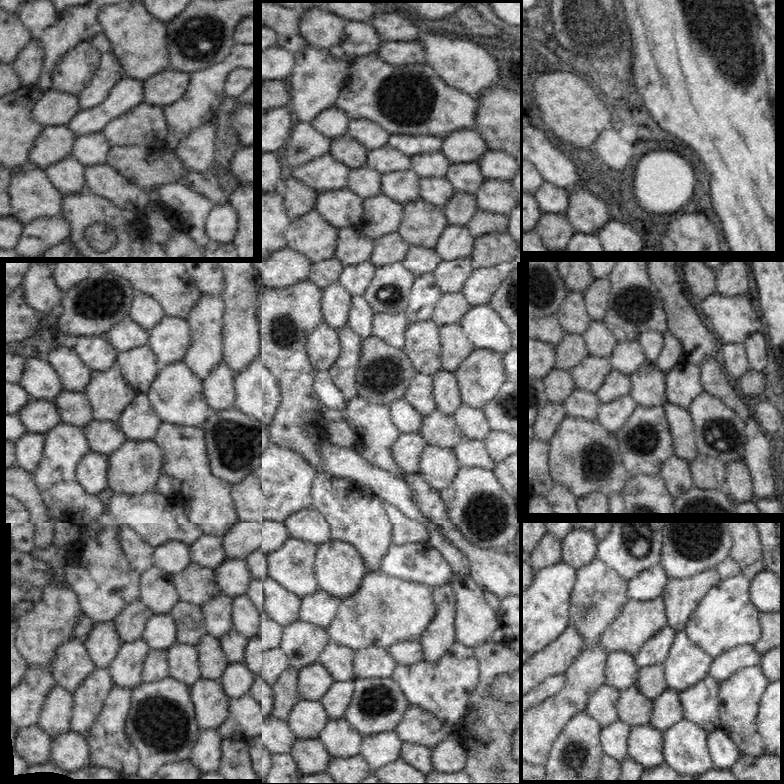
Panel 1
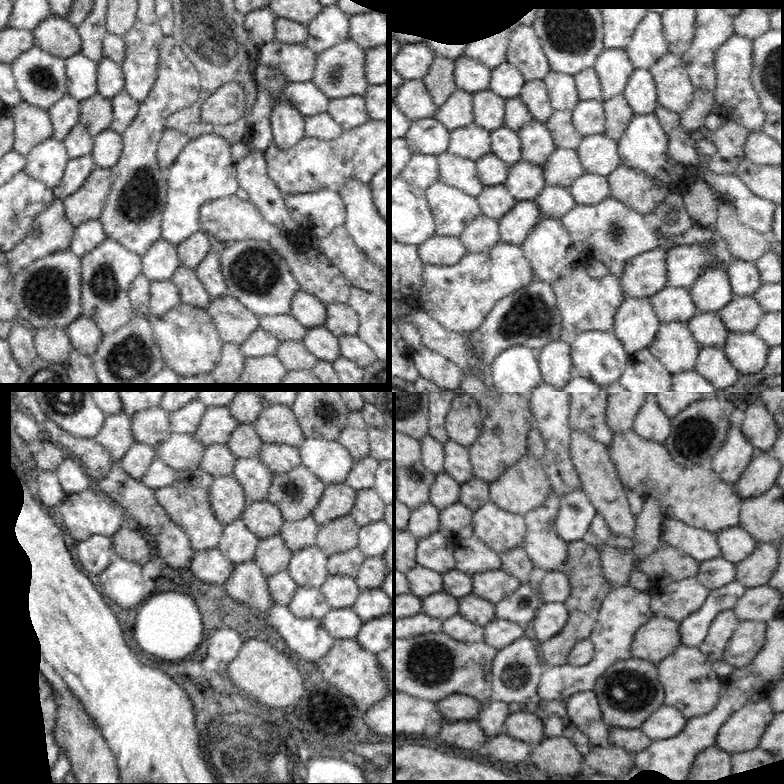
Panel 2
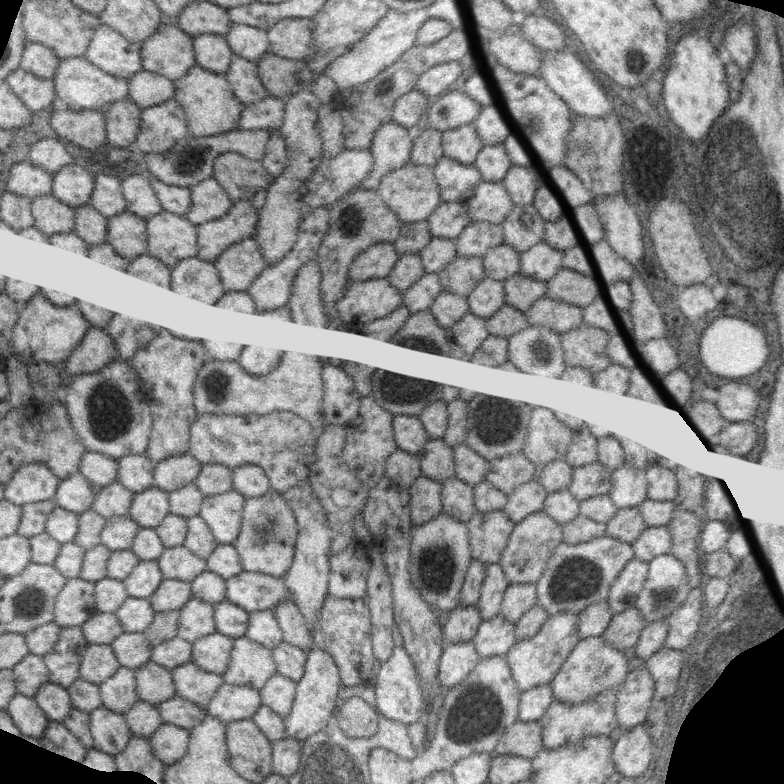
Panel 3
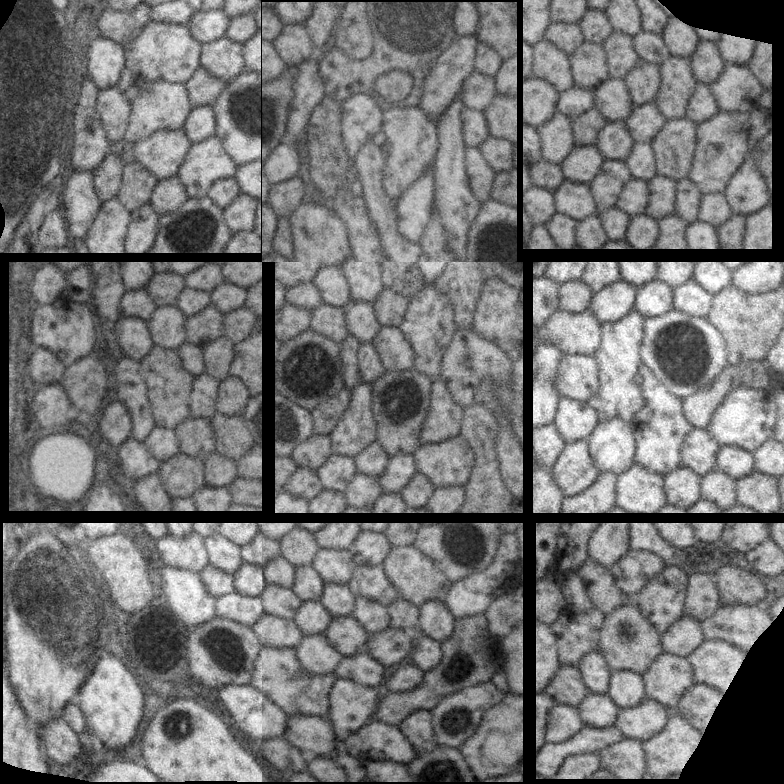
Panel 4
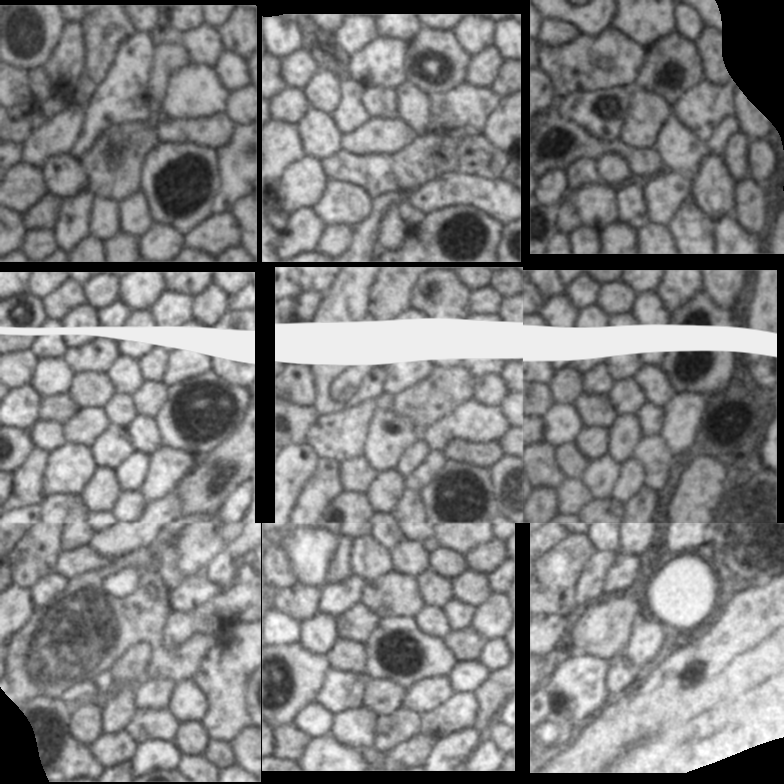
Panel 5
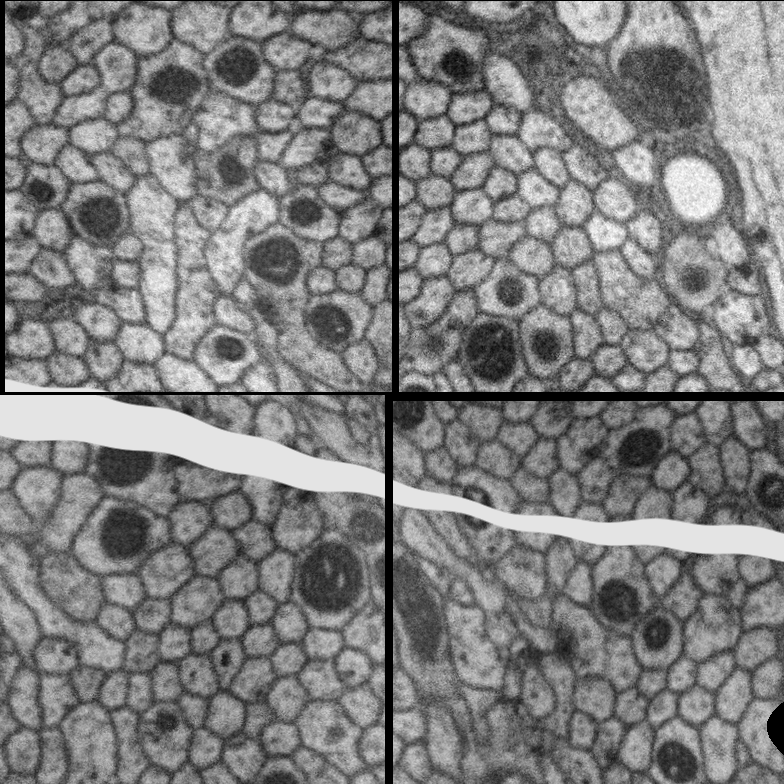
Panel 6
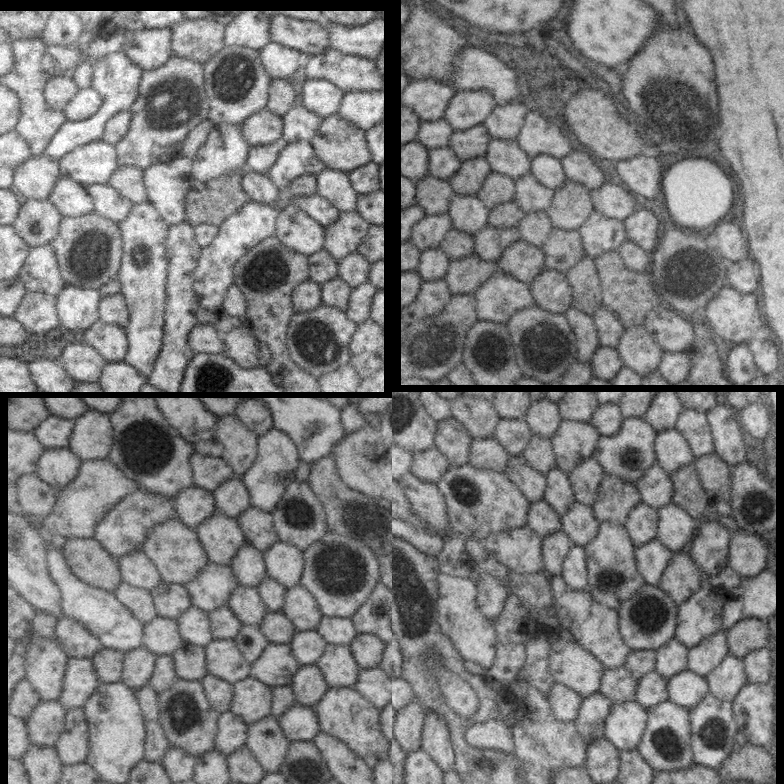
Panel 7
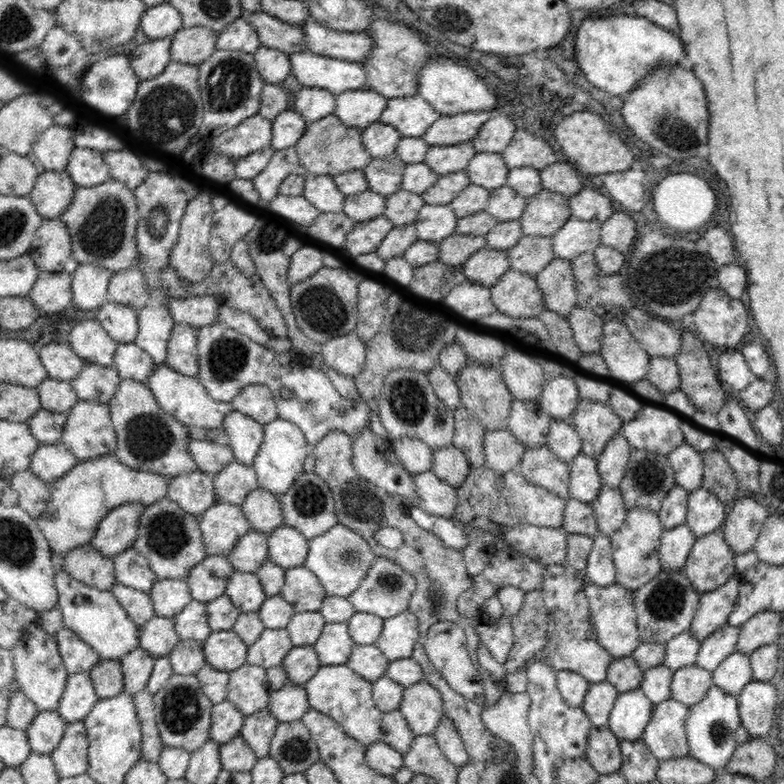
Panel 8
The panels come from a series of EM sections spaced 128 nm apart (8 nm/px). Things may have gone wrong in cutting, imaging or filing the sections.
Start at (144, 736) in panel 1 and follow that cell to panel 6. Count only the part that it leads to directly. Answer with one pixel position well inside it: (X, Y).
(134, 763)

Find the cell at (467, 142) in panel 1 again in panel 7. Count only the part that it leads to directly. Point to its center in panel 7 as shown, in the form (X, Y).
(470, 109)

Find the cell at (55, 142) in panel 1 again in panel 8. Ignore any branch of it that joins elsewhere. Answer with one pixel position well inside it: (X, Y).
(57, 147)

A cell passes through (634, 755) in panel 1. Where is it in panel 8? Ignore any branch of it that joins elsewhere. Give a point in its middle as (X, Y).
(632, 711)

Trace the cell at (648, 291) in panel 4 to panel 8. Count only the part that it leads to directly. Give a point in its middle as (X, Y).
(174, 540)

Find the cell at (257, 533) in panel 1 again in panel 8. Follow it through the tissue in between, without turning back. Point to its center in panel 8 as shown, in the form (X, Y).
(225, 526)

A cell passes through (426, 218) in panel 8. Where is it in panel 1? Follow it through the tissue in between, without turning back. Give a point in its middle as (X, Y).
(457, 243)

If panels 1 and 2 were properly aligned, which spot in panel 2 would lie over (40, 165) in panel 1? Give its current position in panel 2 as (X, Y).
(764, 550)

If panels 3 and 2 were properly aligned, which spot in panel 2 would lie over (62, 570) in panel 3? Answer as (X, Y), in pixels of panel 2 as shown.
(563, 76)

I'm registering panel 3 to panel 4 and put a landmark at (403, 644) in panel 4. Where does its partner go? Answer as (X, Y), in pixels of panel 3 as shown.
(435, 115)

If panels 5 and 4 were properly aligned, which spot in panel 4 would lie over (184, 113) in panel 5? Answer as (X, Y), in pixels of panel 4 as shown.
(736, 399)

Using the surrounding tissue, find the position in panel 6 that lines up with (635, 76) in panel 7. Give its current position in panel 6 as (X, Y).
(631, 63)

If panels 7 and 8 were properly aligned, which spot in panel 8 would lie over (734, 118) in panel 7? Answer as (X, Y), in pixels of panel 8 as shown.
(720, 131)

